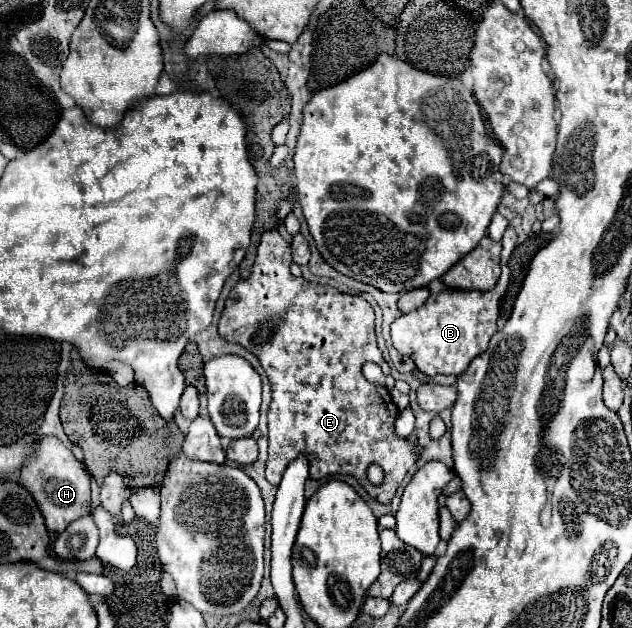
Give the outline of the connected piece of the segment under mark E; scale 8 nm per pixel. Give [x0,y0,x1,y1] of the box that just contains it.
[218,229,422,503]

